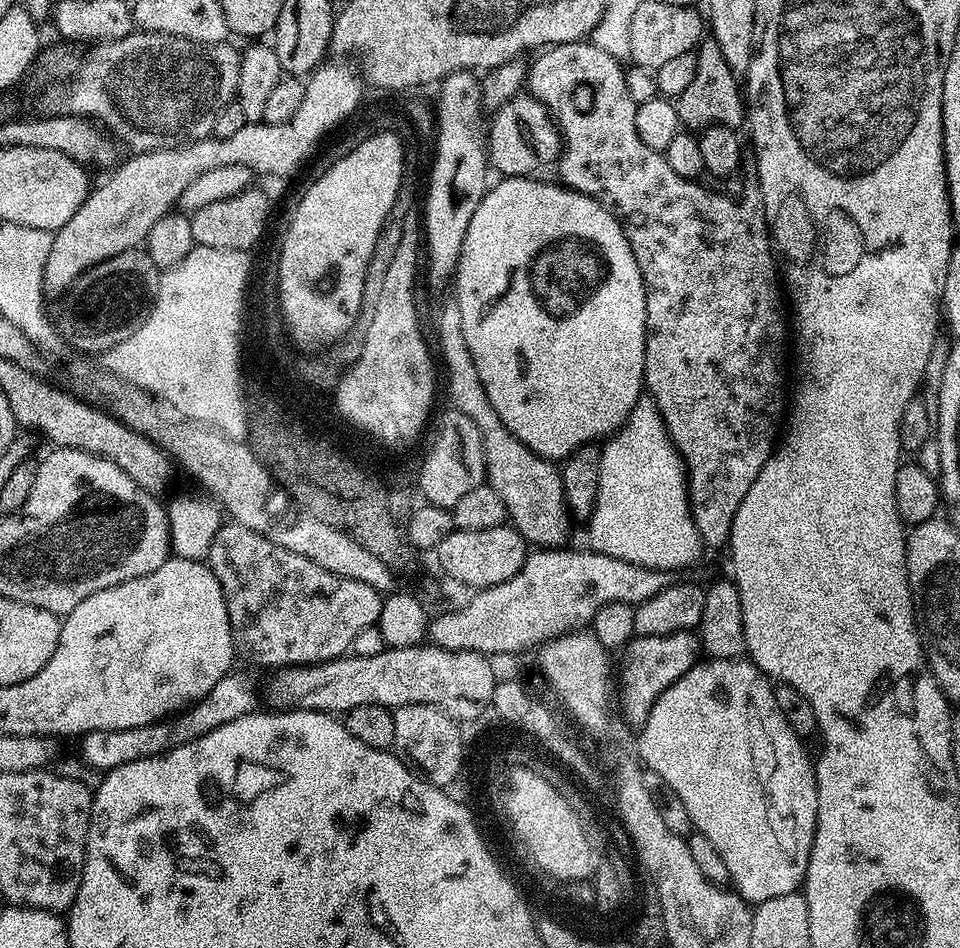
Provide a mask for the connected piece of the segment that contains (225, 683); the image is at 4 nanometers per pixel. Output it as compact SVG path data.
M236 675L224 676L216 683L214 690L210 690L195 704L185 708L183 712L175 713L171 718L126 730L84 733L79 741L81 758L90 767L97 768L97 773L103 774L126 762L138 762L142 758L169 752L171 748L177 748L179 744L194 742L202 738L202 734L210 734L210 730L218 730L218 726L226 726L226 722L234 722L234 718L242 718L247 712L257 707L256 692L246 677Z

